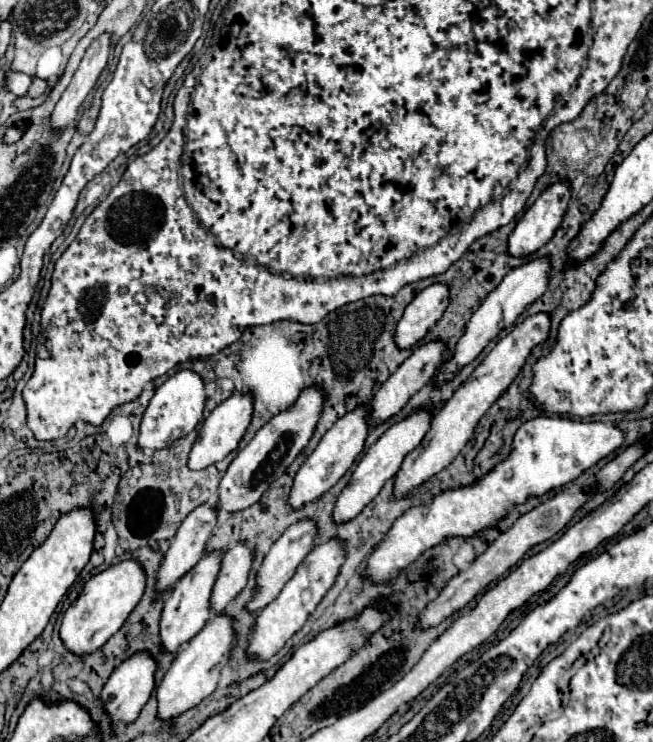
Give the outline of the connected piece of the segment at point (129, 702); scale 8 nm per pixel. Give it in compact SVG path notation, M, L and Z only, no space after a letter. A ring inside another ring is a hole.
M139 651L139 655L131 655L127 661L123 661L109 677L109 681L103 687L103 701L107 711L111 713L113 721L135 721L143 705L149 701L153 689L155 689L155 671L157 671L157 661L155 657L147 655L147 651Z

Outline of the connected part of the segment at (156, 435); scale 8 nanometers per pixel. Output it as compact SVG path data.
M181 369L175 375L171 375L159 389L155 389L155 395L143 415L139 447L141 449L163 449L171 445L175 439L181 439L187 433L191 433L197 427L197 423L203 419L205 401L207 401L205 383L199 373L191 369Z

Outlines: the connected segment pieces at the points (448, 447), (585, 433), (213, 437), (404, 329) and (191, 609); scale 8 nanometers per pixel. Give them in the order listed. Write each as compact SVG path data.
M535 313L529 315L525 321L517 323L511 333L507 333L503 339L497 341L497 345L491 349L491 353L477 365L477 369L469 375L467 381L461 383L461 387L453 393L453 397L437 411L437 415L431 421L431 429L427 431L425 439L417 449L413 449L401 469L395 475L395 495L403 497L413 487L427 481L431 475L445 469L455 455L465 447L465 443L471 439L473 429L477 421L485 415L485 411L507 391L507 387L515 381L521 367L529 359L533 347L547 341L551 329L551 313Z
M545 415L525 421L513 435L507 459L499 461L487 475L483 475L483 479L477 479L471 487L455 487L451 491L443 491L443 495L435 495L435 499L427 505L427 513L423 513L423 505L415 505L411 511L405 511L371 553L363 575L377 583L389 581L393 577L391 571L407 567L425 549L451 535L473 535L483 527L495 525L501 517L505 517L509 507L573 481L585 469L621 447L621 443L623 433L601 421L571 421Z
M231 395L227 397L221 405L217 405L211 415L203 421L203 427L197 435L197 441L189 453L189 469L197 471L197 469L205 469L221 459L225 459L233 449L237 449L239 441L243 439L249 423L251 423L251 415L253 415L253 399L251 395Z
M431 283L407 305L401 321L395 329L395 343L399 347L413 347L427 331L441 319L449 303L449 291L445 283Z
M207 551L203 559L175 583L175 591L165 601L163 607L163 617L161 617L161 647L165 651L177 651L179 645L187 639L191 639L203 625L211 619L211 587L215 585L215 575L219 575L219 555L223 551Z

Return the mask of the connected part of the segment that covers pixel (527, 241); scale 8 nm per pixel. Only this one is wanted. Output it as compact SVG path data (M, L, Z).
M571 183L549 185L539 199L523 213L509 237L509 253L513 257L529 255L541 249L559 227L567 203L571 199Z

